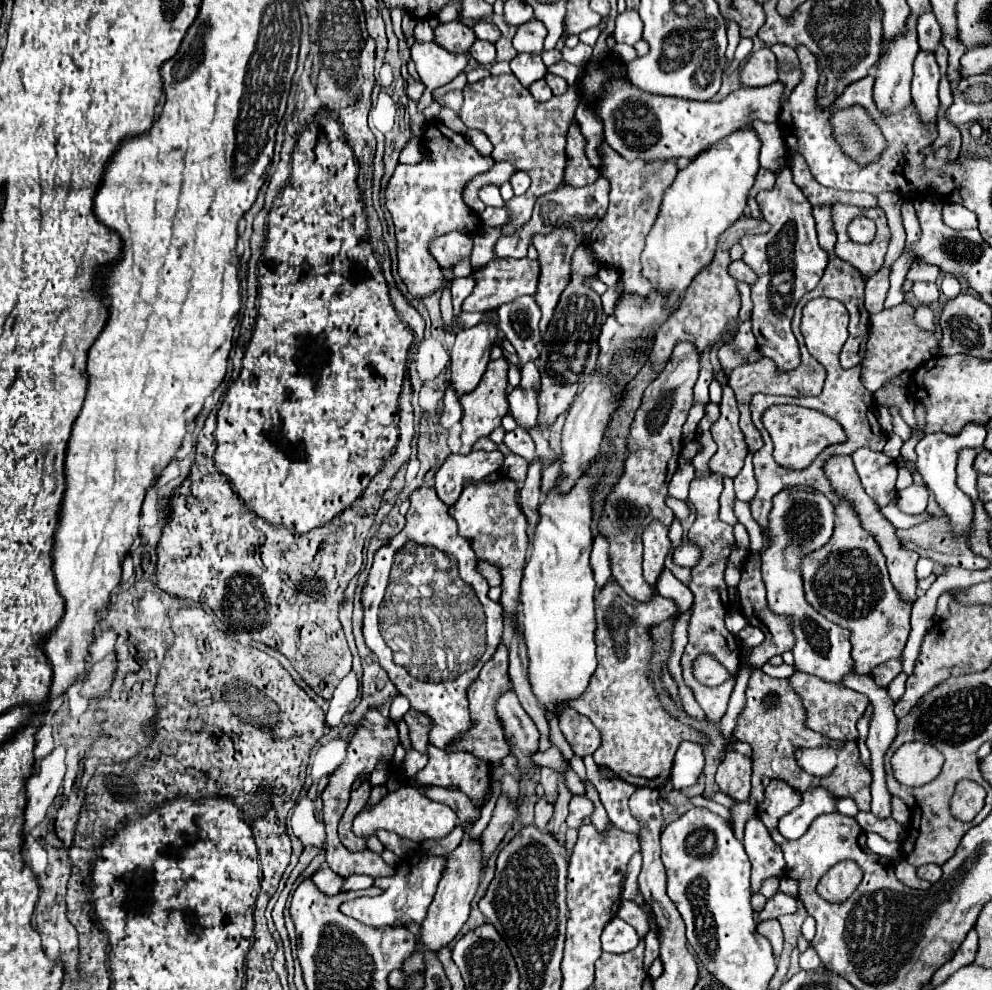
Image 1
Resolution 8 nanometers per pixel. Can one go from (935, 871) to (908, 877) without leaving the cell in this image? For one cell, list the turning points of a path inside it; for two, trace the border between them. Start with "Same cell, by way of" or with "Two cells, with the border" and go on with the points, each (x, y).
Two cells, with the border (917, 867), (918, 878), (921, 878), (922, 880), (927, 880), (928, 882), (931, 882), (933, 884)

